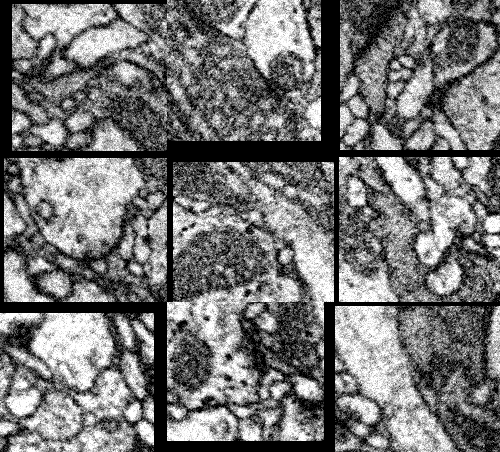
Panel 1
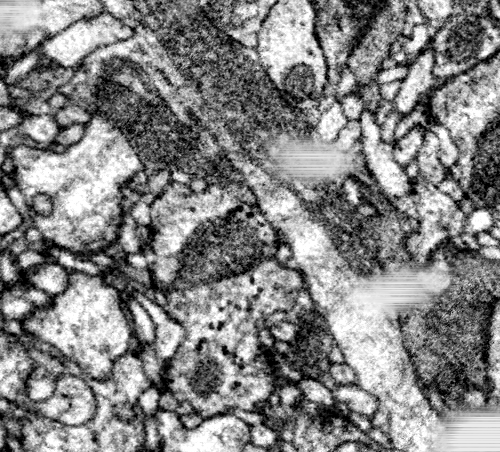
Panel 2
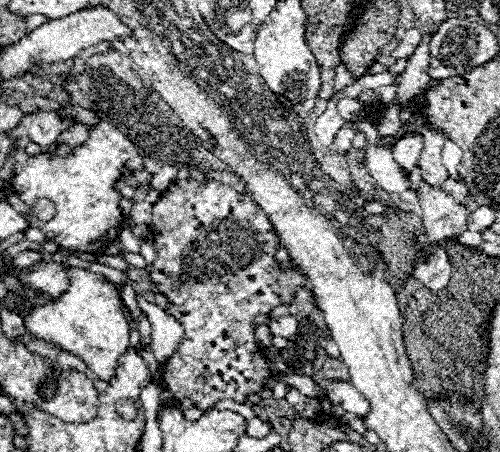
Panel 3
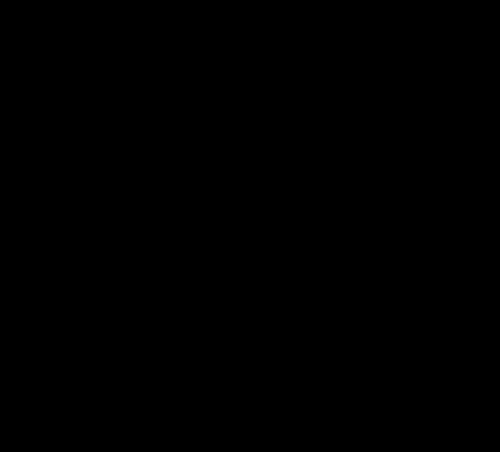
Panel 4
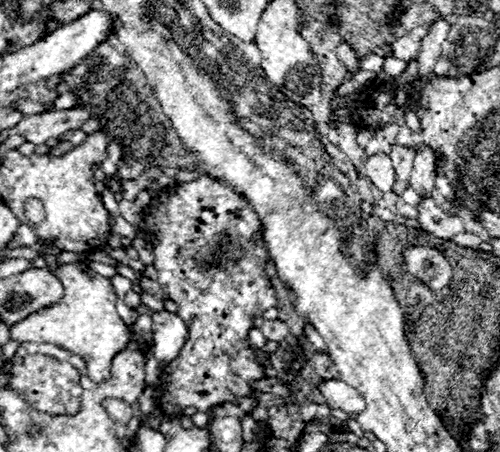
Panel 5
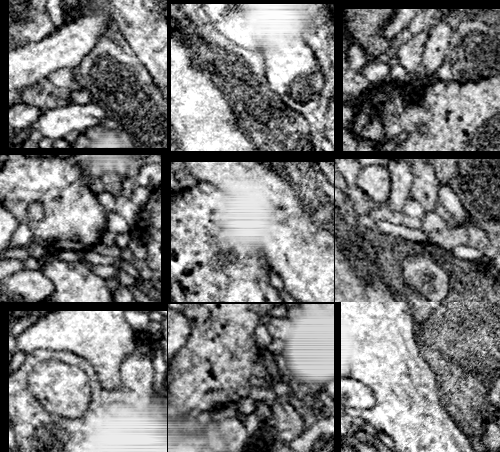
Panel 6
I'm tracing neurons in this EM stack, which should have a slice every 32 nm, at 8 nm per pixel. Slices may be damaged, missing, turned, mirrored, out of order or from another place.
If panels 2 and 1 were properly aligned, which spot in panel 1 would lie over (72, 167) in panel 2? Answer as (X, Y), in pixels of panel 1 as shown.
(75, 175)

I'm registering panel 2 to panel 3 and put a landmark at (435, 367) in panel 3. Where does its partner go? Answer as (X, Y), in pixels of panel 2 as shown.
(438, 363)

